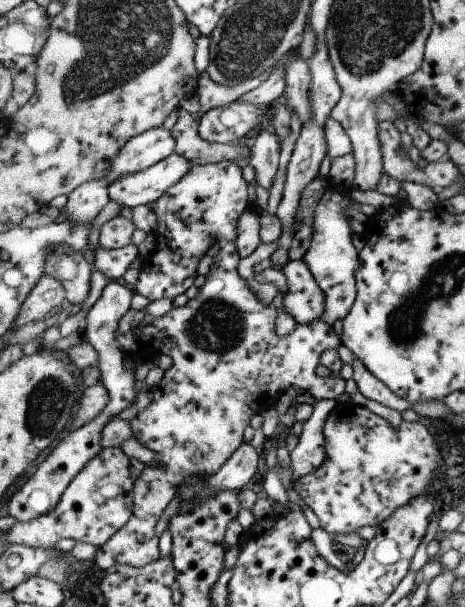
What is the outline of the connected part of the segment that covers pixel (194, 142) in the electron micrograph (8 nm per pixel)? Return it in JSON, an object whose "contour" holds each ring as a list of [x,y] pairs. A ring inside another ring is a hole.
{"contour":[[[199,95],[185,97],[178,106],[178,120],[170,129],[177,140],[175,153],[185,156],[194,165],[219,163],[225,160],[241,162],[250,158],[251,150],[242,144],[207,142],[200,134],[201,102]]]}

